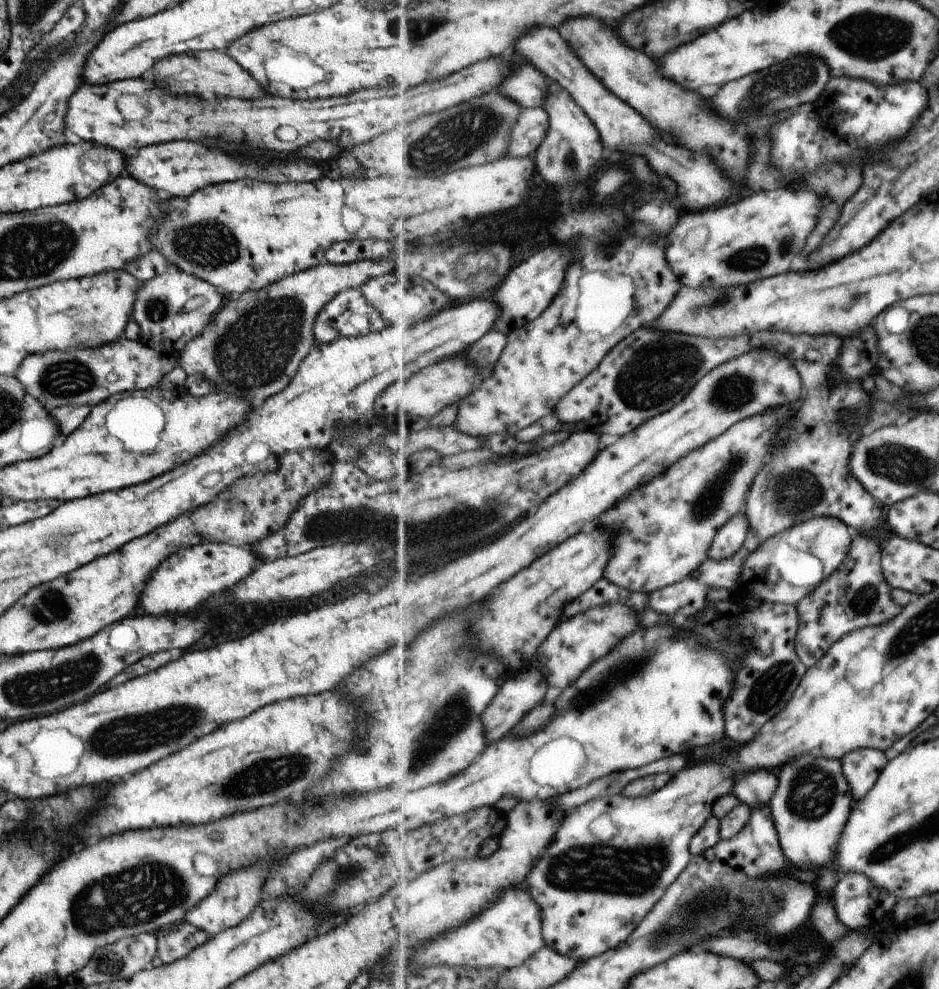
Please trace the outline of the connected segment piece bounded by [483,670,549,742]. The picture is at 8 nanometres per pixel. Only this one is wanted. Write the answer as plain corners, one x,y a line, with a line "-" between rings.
535,670
509,678
493,700
493,706
483,714
483,724
487,720
487,738
491,742
506,738
529,712
545,702
545,696
549,696
549,684
543,672

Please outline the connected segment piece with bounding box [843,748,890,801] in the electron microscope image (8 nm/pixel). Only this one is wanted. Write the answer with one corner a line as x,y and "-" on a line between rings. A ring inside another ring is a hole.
857,750
853,756
845,756
843,768
845,776
849,776
849,784
853,784
853,796
856,801
865,798
869,790
873,790
881,772
890,760
881,750

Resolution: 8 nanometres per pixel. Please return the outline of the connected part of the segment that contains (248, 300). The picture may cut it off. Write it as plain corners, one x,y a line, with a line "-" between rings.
387,256
379,260
357,260
345,265
324,262
307,270
286,275
285,278
271,282
260,290
226,297
222,306
205,324
201,334
197,334
177,352
176,366
184,371
185,376
203,376
211,380
209,384
213,384
213,388
217,386
221,392
227,392
233,396
245,396
251,400
253,406
259,406
265,398
281,392
289,384
289,380
297,372
299,362
309,354
309,348
316,344
313,339
313,322
323,306
339,292
358,289
371,278
391,273
393,268
395,268
395,262
389,260

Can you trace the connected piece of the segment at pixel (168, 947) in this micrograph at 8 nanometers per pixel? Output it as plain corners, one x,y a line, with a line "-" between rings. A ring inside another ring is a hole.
183,922
162,929
155,936
156,954
162,965
184,958
191,950
207,942
209,938
207,932

